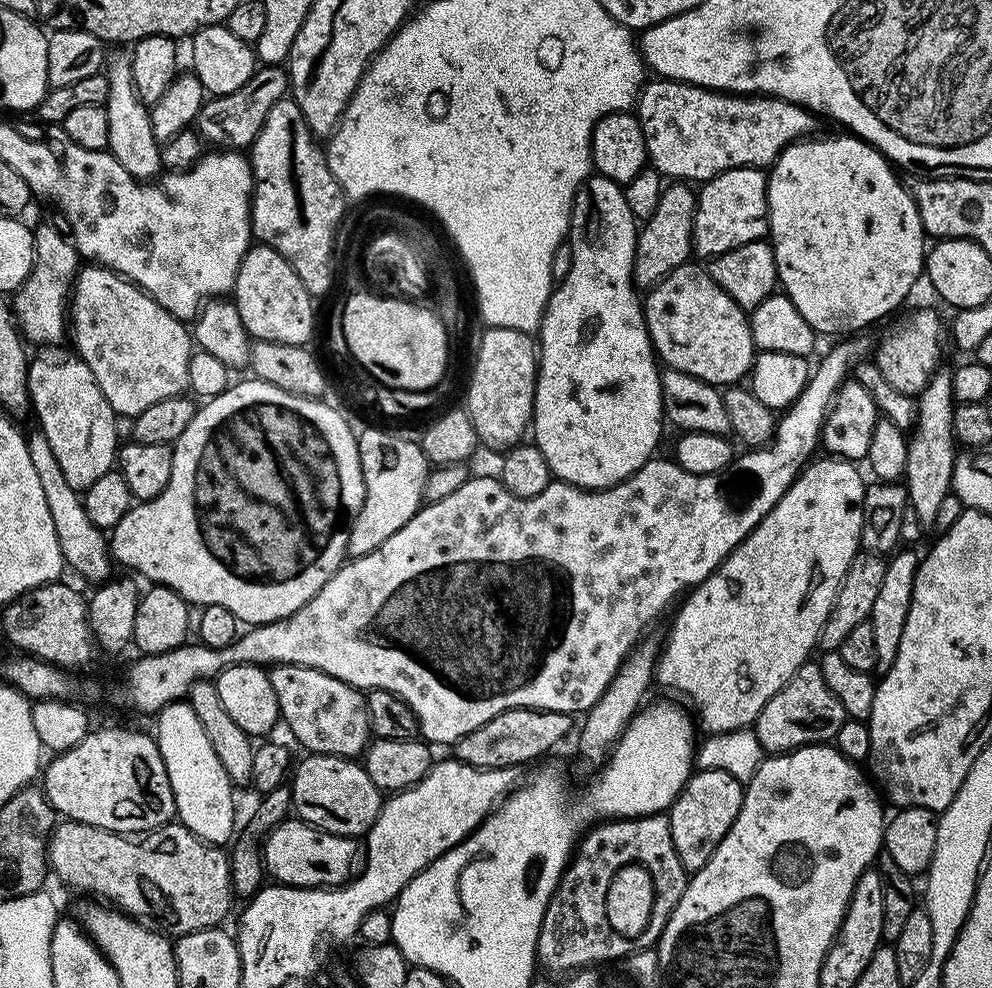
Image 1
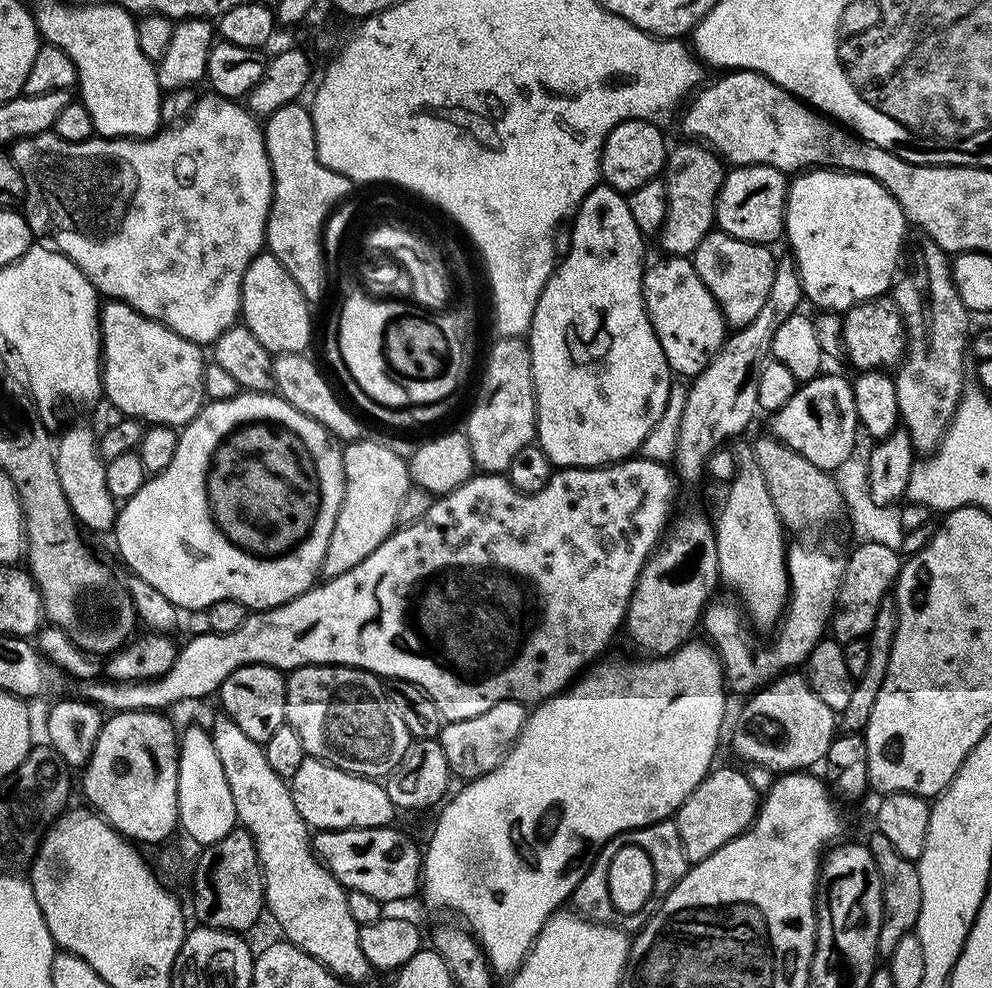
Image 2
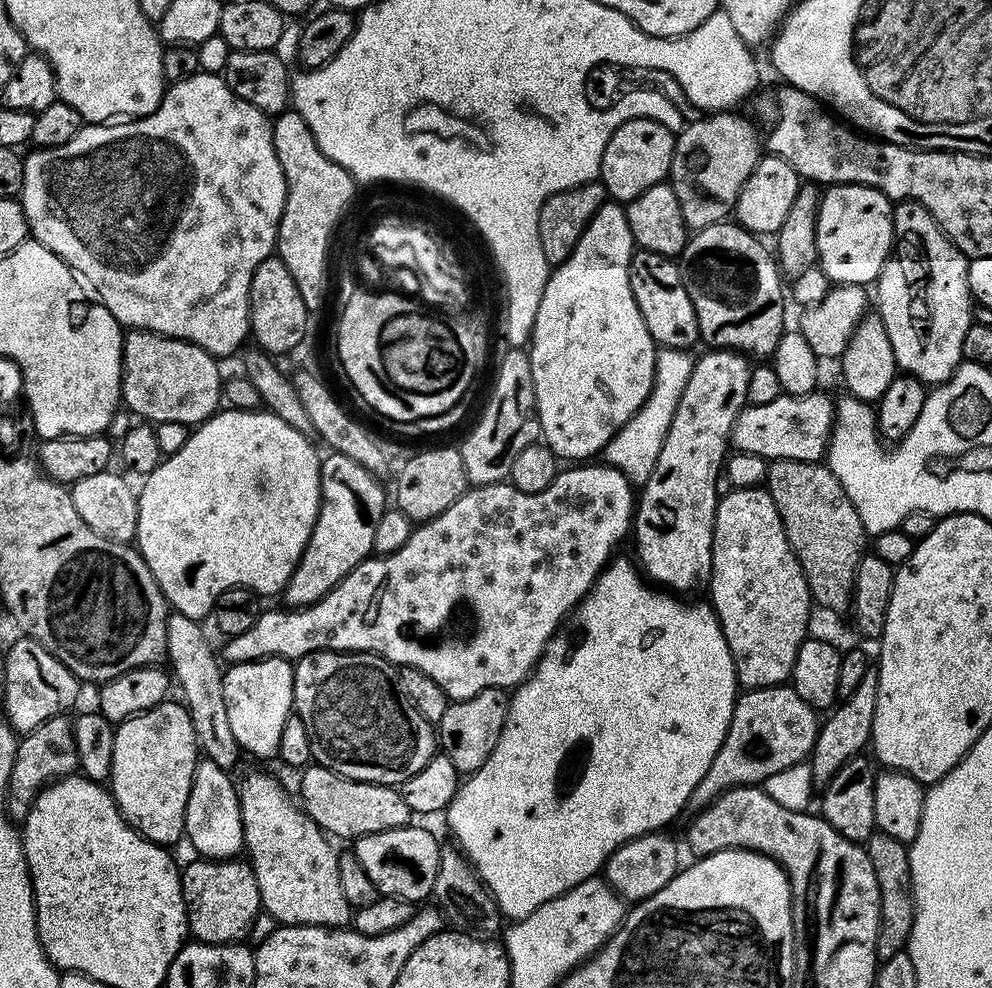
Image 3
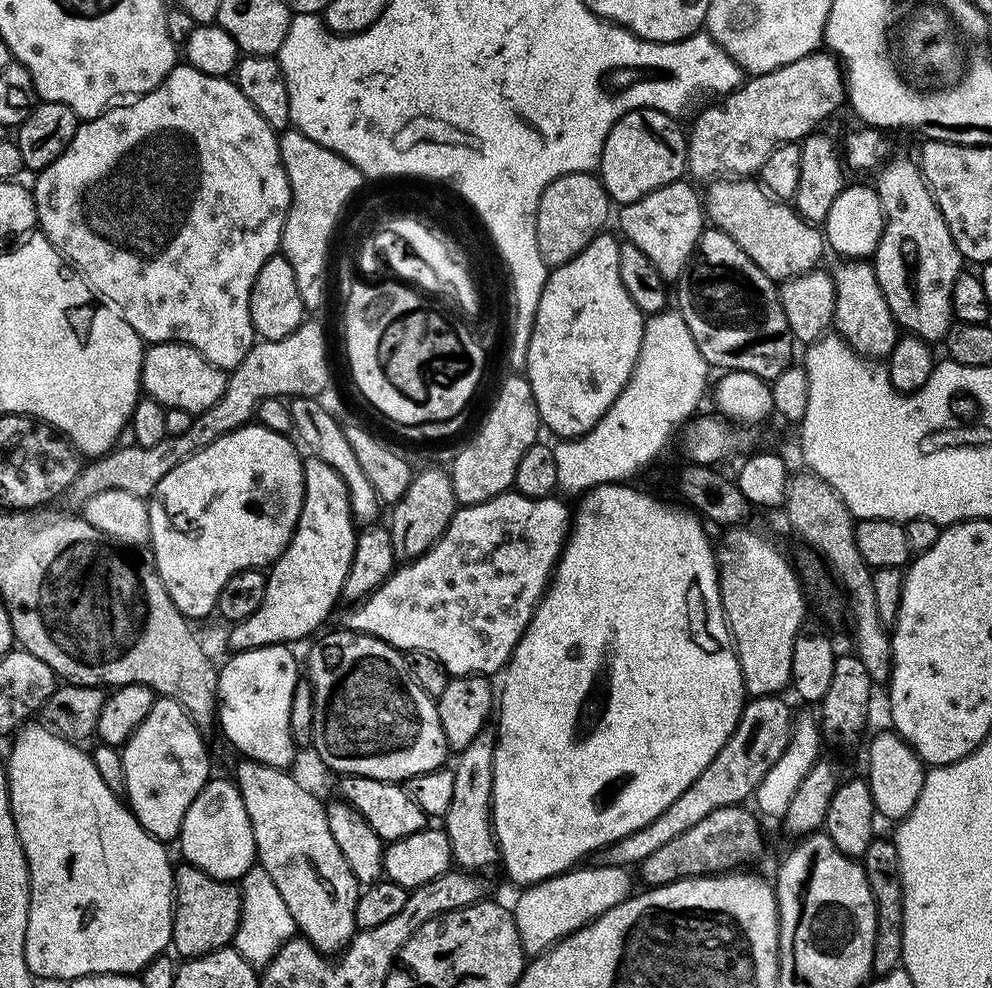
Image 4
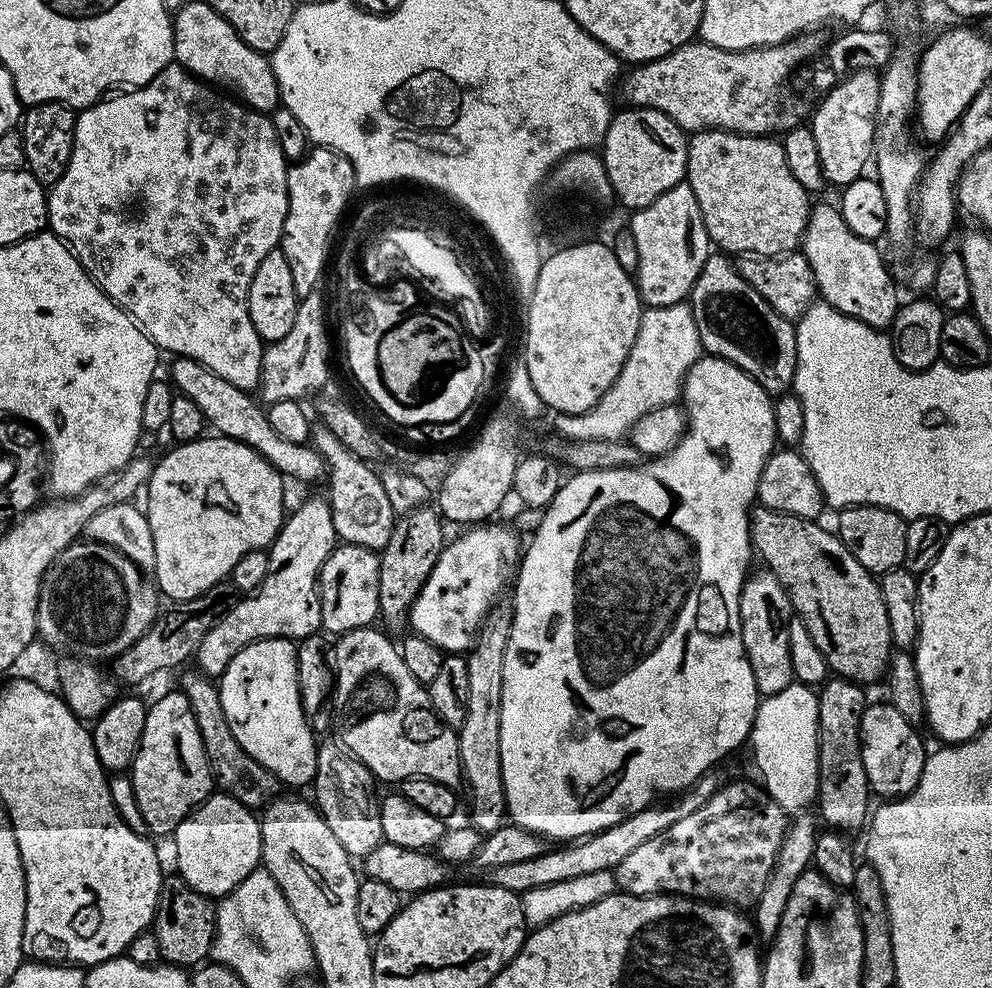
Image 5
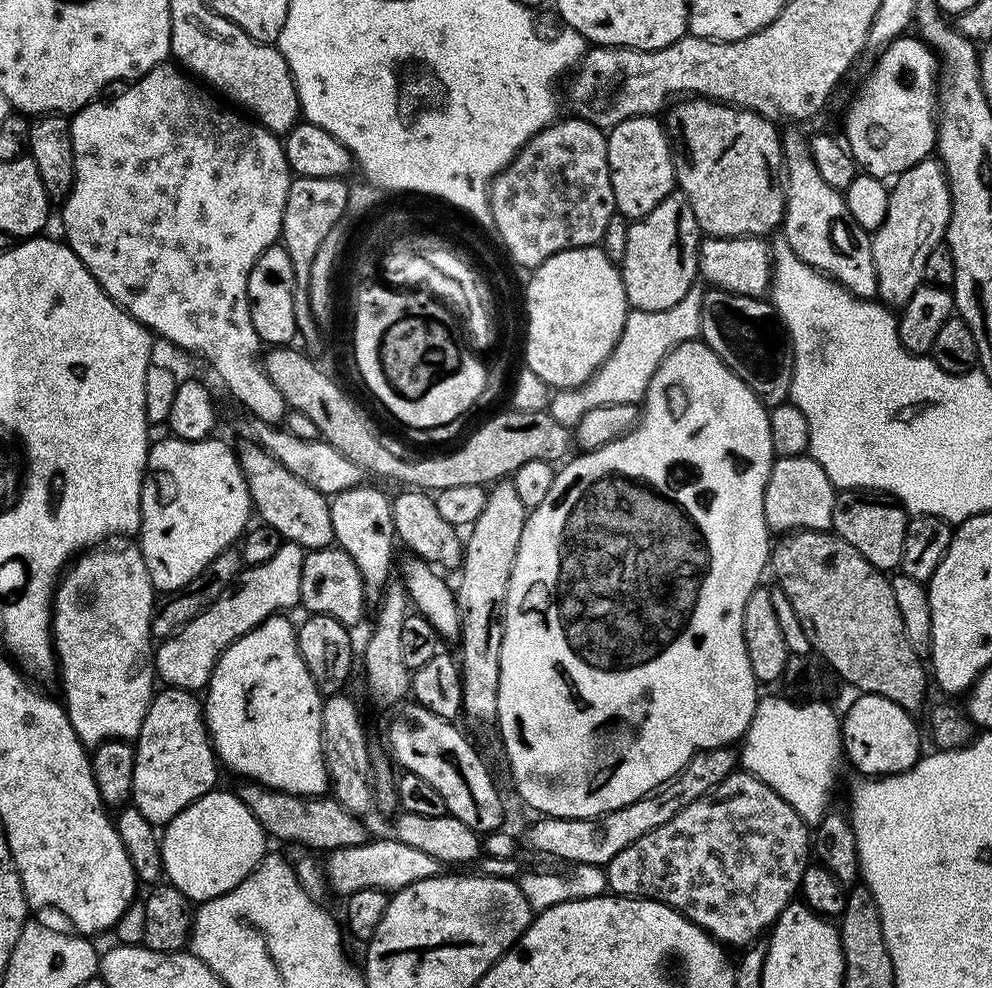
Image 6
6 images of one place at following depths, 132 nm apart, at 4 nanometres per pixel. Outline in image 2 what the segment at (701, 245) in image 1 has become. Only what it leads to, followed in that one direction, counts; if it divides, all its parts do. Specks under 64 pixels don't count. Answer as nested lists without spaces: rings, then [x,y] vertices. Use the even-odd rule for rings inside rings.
[[[765,164],[736,166],[725,175],[716,199],[715,227],[728,236],[765,246],[785,235],[784,211],[790,180],[785,173]]]

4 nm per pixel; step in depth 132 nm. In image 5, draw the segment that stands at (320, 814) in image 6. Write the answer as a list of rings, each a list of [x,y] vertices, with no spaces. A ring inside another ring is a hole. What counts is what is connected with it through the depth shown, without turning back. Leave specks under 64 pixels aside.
[[[199,670],[191,671],[181,678],[178,688],[190,702],[190,710],[194,714],[194,722],[198,722],[198,734],[202,734],[202,746],[206,750],[206,758],[212,771],[213,785],[223,795],[234,798],[242,806],[253,810],[267,808],[273,800],[281,795],[281,780],[273,772],[268,772],[266,766],[262,766],[254,758],[250,758],[250,754],[246,754],[246,750],[242,750],[242,746],[238,746],[238,742],[234,738],[234,730],[230,730],[230,722],[226,722],[226,714],[222,710],[222,698],[220,697],[219,687],[209,677],[205,676],[203,672]]]

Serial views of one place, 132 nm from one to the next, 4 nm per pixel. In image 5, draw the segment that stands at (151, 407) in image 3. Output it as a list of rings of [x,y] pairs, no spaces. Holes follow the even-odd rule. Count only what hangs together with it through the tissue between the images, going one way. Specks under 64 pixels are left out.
[[[185,356],[173,359],[171,362],[173,364],[170,380],[175,391],[197,404],[198,410],[202,410],[205,421],[211,427],[213,424],[216,427],[213,429],[219,435],[229,436],[232,440],[250,446],[255,452],[262,454],[262,458],[266,458],[266,462],[270,462],[270,466],[277,468],[281,476],[289,481],[301,480],[304,484],[312,484],[325,477],[326,469],[320,452],[313,448],[311,443],[286,442],[286,438],[282,438],[270,427],[267,411],[255,399],[252,401],[248,397],[251,395],[245,389],[234,386],[234,382],[226,382],[226,378],[214,374],[206,366]]]

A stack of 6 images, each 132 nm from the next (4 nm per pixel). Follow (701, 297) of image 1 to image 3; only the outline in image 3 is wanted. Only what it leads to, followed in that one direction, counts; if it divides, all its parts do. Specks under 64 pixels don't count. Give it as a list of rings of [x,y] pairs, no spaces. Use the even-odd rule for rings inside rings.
[[[636,250],[632,253],[628,269],[634,302],[638,302],[642,322],[646,322],[646,330],[650,330],[657,345],[660,348],[695,349],[695,344],[700,340],[698,318],[694,314],[694,302],[690,302],[690,294],[686,294],[679,263],[673,257],[657,252]]]

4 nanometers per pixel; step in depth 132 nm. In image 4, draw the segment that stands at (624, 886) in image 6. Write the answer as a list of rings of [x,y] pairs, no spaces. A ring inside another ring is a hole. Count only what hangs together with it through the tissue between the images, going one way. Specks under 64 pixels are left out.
[[[737,806],[714,810],[714,814],[702,818],[698,826],[686,830],[686,834],[681,834],[667,846],[661,846],[655,854],[650,854],[650,858],[646,858],[638,866],[645,885],[648,888],[661,888],[663,884],[672,884],[681,878],[727,874],[743,869],[751,860],[758,859],[764,852],[764,836],[760,833],[761,821],[757,813],[749,808]]]

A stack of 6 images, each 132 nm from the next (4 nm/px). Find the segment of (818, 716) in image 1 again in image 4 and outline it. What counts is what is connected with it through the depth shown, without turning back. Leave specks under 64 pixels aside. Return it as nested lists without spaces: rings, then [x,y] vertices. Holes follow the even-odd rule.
[[[774,695],[749,699],[740,712],[735,730],[722,746],[722,750],[718,750],[710,766],[706,766],[706,770],[702,770],[702,774],[698,774],[698,778],[694,778],[694,782],[690,782],[690,786],[686,786],[686,790],[682,790],[682,794],[678,794],[678,798],[674,798],[674,802],[670,802],[670,806],[666,806],[666,810],[662,810],[658,818],[654,818],[654,822],[646,822],[642,830],[634,830],[634,834],[626,834],[626,838],[603,849],[603,863],[627,869],[639,866],[661,846],[667,846],[674,838],[686,834],[686,830],[698,826],[698,822],[714,814],[714,810],[743,805],[747,801],[744,799],[747,796],[749,799],[762,778],[766,778],[766,770],[770,770],[770,766],[774,766],[774,762],[782,758],[786,746],[792,741],[794,715],[788,709],[787,702],[780,699],[784,698]]]

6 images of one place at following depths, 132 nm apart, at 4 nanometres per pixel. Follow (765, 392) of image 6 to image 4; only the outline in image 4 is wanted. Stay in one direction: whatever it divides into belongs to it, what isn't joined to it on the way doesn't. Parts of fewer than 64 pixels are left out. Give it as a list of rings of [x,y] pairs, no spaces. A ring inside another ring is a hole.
[[[712,226],[701,234],[688,268],[674,292],[675,307],[682,314],[702,358],[720,370],[749,372],[766,382],[778,378],[793,363],[794,337],[780,305],[777,285],[730,238]]]

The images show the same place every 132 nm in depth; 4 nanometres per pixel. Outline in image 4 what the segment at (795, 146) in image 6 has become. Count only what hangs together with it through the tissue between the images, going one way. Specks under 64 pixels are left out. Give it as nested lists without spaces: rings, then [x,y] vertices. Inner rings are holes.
[[[848,258],[834,268],[836,282],[835,335],[841,336],[859,356],[887,358],[898,339],[898,325],[890,306],[886,306],[886,294],[878,286],[875,267],[860,258]]]

